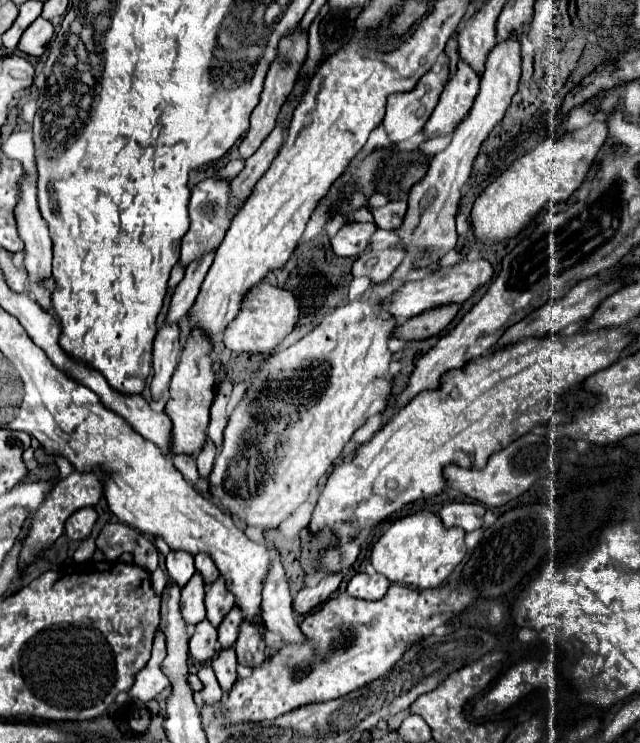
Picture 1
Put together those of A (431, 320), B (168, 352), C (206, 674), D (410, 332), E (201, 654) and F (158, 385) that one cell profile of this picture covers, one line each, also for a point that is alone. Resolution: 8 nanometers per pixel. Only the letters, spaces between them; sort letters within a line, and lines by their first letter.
A D
B F
C
E

